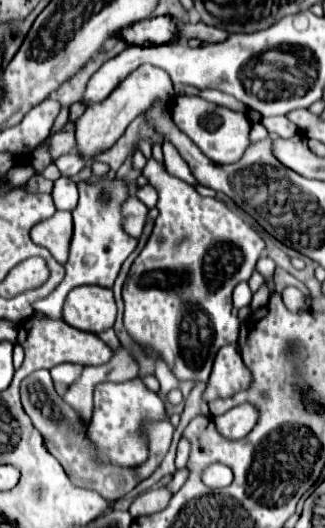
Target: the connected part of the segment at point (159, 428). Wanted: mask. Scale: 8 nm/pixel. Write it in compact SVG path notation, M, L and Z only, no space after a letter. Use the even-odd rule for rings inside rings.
M37 370L21 382L21 402L23 402L25 412L31 416L35 428L43 434L47 450L61 462L63 470L73 480L73 484L79 488L93 490L105 498L123 498L141 480L149 478L153 474L153 470L161 464L163 456L167 454L171 436L175 430L167 420L155 420L155 424L147 424L147 440L149 440L147 446L151 452L151 456L147 458L147 464L141 464L141 468L115 468L115 464L95 464L95 444L91 444L91 440L87 440L87 428L83 426L83 420L55 392L47 370Z

